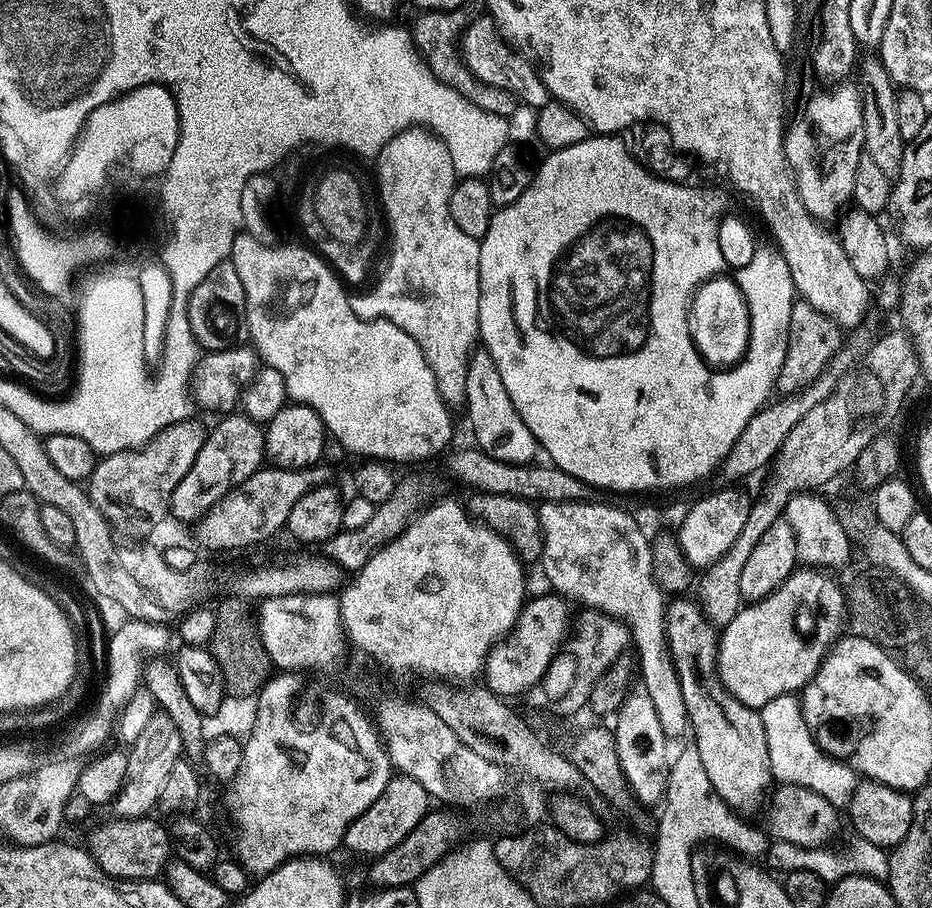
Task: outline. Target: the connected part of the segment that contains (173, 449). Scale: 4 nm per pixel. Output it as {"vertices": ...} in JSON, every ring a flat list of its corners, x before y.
{"vertices":[[189,418,166,426,140,448,107,453,86,481,88,496,102,515,113,522,162,519,166,515,168,499,174,494,174,486,178,486,178,482,186,478,186,470,194,466,194,458,198,458,198,450,202,450,205,435,206,428,195,418]]}

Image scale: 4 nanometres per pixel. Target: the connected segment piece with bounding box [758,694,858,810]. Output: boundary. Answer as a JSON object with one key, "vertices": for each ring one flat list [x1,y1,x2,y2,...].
{"vertices":[[792,694,779,696,766,702,766,706,762,706,758,711,762,726,765,727,773,777,780,784,793,784,806,790,814,790,814,794,822,794,822,798,829,800,837,810,843,809,857,786,857,773,833,756,827,756,817,746,804,721,799,699]]}

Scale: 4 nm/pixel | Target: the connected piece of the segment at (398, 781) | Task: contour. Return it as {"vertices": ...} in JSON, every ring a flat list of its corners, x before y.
{"vertices":[[393,775,382,794,378,794,378,798,370,802,370,806,361,816,354,818,354,822,344,835,343,847,350,848,362,856,368,856,367,858,384,855,398,842,402,842,429,811,430,797,422,782,414,782,414,778,409,776]]}

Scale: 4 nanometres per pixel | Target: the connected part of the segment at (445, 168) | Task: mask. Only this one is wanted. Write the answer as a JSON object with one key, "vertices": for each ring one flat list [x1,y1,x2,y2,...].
{"vertices":[[417,126,399,132,380,152,378,163,376,180,380,183,380,204,392,227,392,257,388,260,384,277,369,296,361,298,359,307,364,307,363,311,369,317,388,320,410,334,410,338,418,342,434,374,438,394,444,403,448,406,463,405,466,401,468,360,477,347,480,334,480,241,458,230,454,218,450,218,450,194,458,183,450,150,446,150,444,143,432,132]]}

